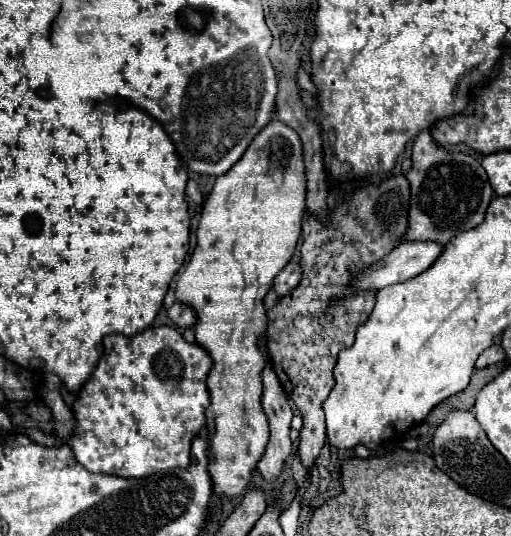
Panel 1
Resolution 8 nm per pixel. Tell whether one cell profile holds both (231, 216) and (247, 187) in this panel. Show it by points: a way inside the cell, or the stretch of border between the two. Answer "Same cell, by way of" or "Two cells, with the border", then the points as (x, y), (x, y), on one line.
Same cell, by way of (242, 202)

